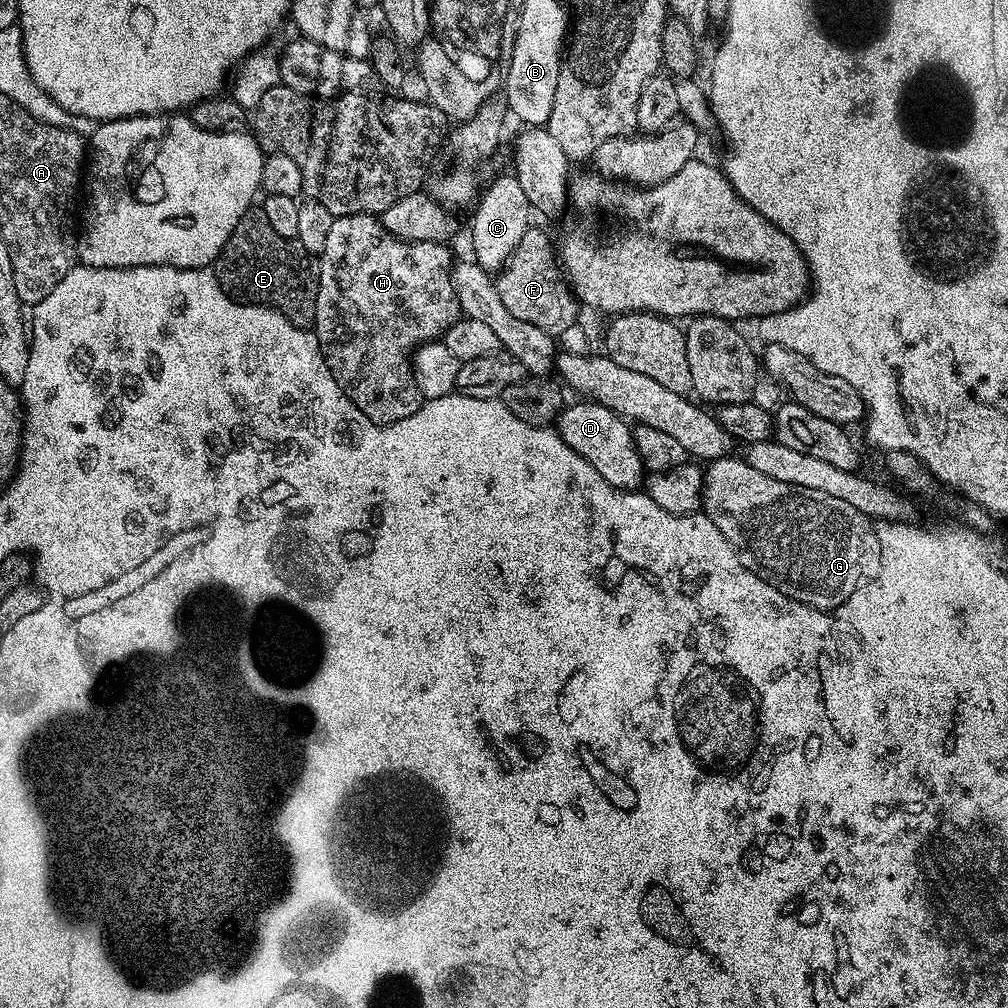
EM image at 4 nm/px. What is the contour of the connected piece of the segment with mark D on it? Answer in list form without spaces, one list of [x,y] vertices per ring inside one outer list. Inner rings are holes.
[[[581,399],[576,403],[580,404],[569,403],[554,421],[562,442],[586,458],[586,462],[590,462],[590,466],[594,466],[594,470],[598,470],[598,474],[610,482],[610,486],[625,490],[639,489],[645,483],[646,469],[644,459],[638,454],[638,446],[634,446],[633,425],[617,412],[593,400]]]

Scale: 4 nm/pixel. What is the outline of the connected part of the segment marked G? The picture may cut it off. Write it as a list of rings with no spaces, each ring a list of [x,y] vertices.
[[[747,459],[714,460],[704,474],[703,511],[718,526],[721,536],[732,543],[740,561],[766,584],[771,584],[781,597],[808,604],[811,608],[831,610],[842,606],[861,584],[880,575],[880,534],[872,517],[854,510],[850,502],[822,494],[822,490],[806,490],[806,486],[790,486],[778,482],[749,466]]]

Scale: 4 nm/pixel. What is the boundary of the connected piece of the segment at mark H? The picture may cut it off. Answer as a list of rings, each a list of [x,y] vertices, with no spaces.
[[[363,212],[353,216],[338,216],[333,219],[330,226],[330,234],[326,241],[326,250],[318,253],[318,263],[320,266],[320,281],[318,282],[318,310],[316,311],[316,322],[314,325],[314,335],[318,345],[318,350],[324,356],[326,366],[330,366],[330,374],[338,386],[366,414],[375,424],[393,424],[402,418],[410,418],[420,409],[422,397],[418,390],[416,376],[412,372],[412,362],[417,348],[423,344],[430,344],[439,341],[444,332],[450,326],[454,326],[457,320],[461,319],[460,303],[456,301],[456,291],[452,285],[450,269],[453,267],[452,252],[447,243],[436,243],[434,241],[406,241],[400,240],[384,228],[381,221],[375,215]]]

